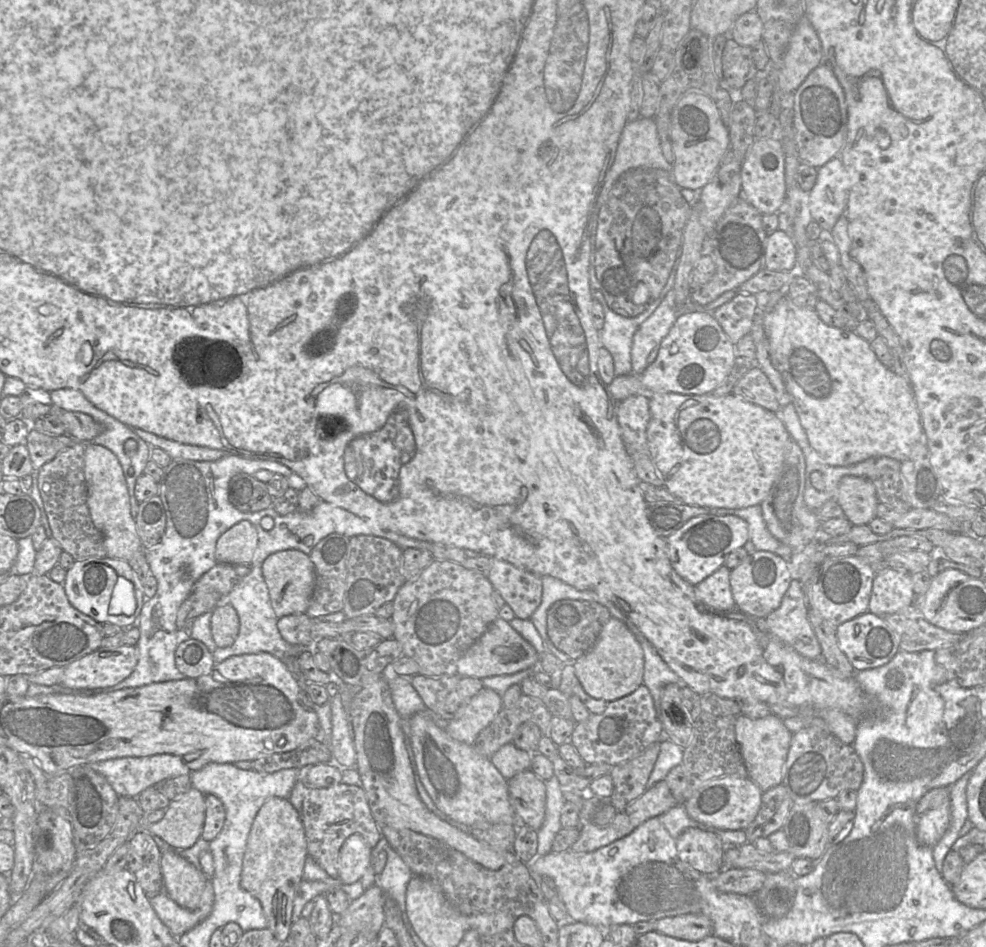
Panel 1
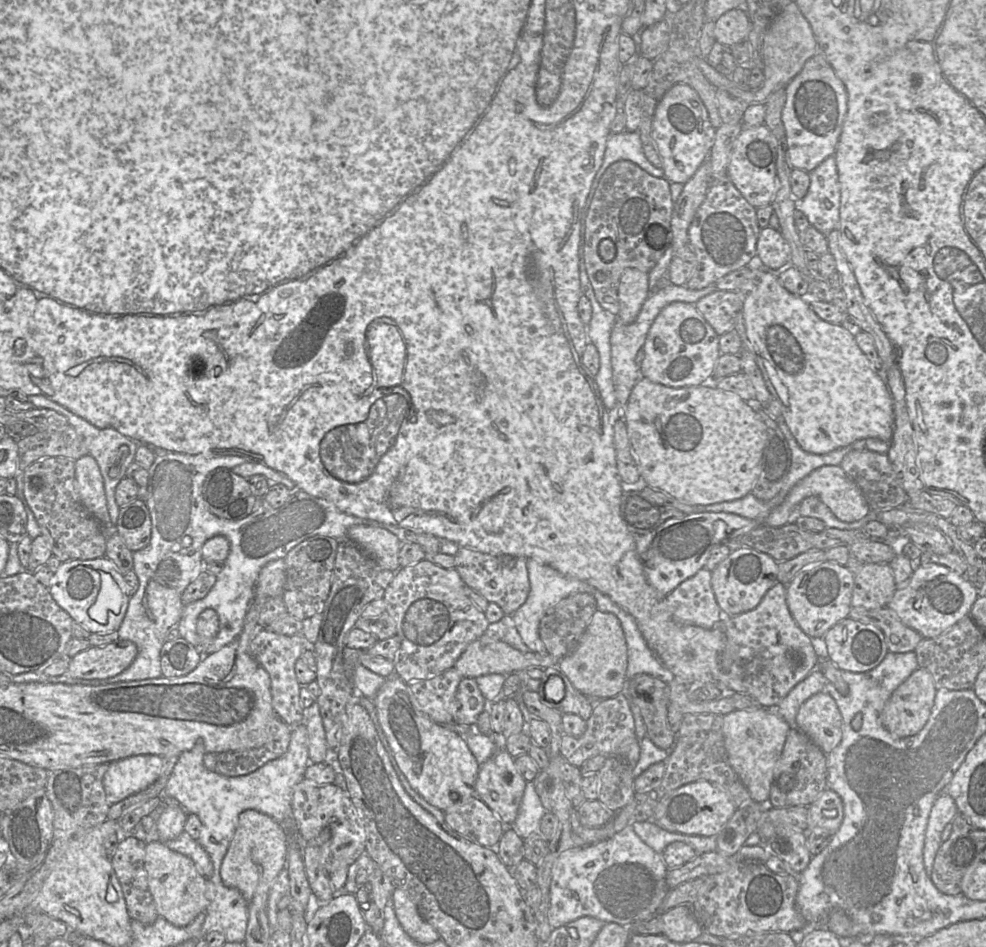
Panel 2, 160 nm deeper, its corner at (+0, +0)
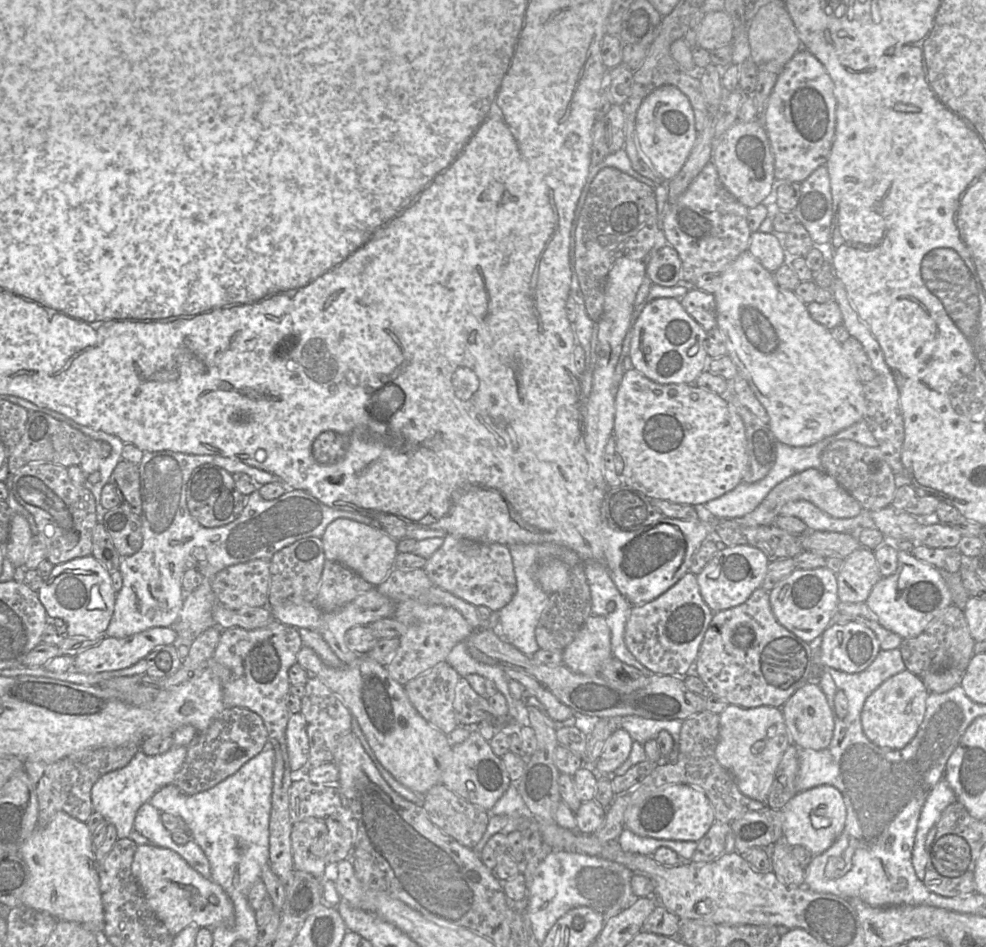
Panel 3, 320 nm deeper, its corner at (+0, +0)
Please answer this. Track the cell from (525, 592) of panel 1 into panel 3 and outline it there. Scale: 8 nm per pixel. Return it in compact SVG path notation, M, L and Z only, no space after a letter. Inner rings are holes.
M450 534L443 538L442 546L426 560L423 570L433 583L476 606L486 606L499 612L517 591L517 580L508 546L499 543L468 541Z

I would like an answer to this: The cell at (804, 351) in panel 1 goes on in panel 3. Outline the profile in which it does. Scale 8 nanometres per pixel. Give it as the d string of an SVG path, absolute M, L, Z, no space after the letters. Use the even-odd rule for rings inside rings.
M748 251L740 254L721 272L720 288L714 293L717 328L724 337L727 355L749 384L769 415L769 427L776 439L793 447L812 446L851 425L864 421L866 405L863 382L830 333L814 321L807 305L793 291L782 288L773 273L765 269Z

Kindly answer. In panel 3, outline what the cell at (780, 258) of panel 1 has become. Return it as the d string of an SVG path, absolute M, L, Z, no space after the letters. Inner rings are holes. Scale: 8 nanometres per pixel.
M752 232L748 252L771 273L789 259L782 238L772 233Z

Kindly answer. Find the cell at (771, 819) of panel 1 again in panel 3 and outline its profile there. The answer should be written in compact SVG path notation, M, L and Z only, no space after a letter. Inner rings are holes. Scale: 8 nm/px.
M716 821L707 833L697 841L696 850L691 858L694 863L707 863L725 852L726 838L731 834L730 823Z

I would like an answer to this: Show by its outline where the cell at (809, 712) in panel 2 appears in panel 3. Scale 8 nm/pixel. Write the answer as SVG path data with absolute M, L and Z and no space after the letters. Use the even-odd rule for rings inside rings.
M806 683L798 688L780 709L791 741L797 747L818 751L829 746L835 722L826 696L817 684Z

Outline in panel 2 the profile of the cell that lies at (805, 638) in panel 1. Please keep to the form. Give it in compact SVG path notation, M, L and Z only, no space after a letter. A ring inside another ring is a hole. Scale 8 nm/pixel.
M777 583L770 588L760 603L752 610L738 614L736 616L727 616L723 619L721 627L725 633L726 643L719 656L719 665L723 671L721 674L721 684L715 684L722 690L722 697L725 695L725 691L734 691L737 694L746 694L754 698L763 708L776 709L778 704L785 698L785 696L811 671L818 667L819 657L816 654L815 647L812 644L811 638L807 636L795 623L792 618L787 602L786 602L786 585Z

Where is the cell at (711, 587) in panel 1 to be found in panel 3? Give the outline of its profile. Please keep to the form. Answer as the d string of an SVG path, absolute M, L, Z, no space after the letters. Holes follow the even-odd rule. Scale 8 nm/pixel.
M687 572L676 584L644 605L632 605L624 641L631 654L656 675L691 672L714 612L702 599L696 579Z

